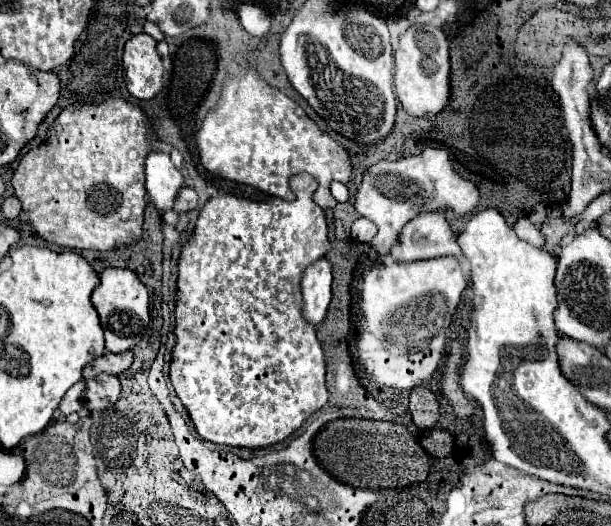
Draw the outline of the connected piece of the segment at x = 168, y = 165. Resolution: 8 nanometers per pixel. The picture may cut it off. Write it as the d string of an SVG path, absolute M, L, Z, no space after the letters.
M150 154L146 158L146 190L158 214L174 208L174 200L184 186L184 176L174 168L170 154Z

